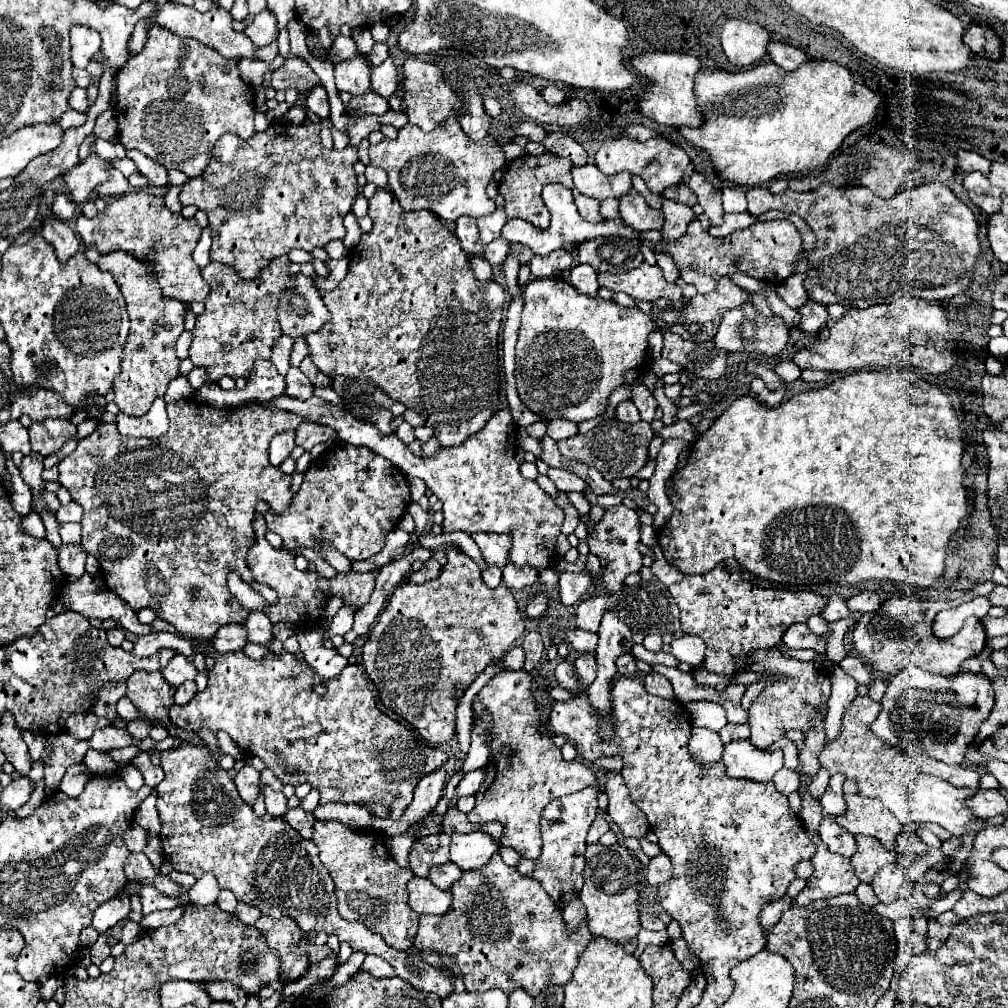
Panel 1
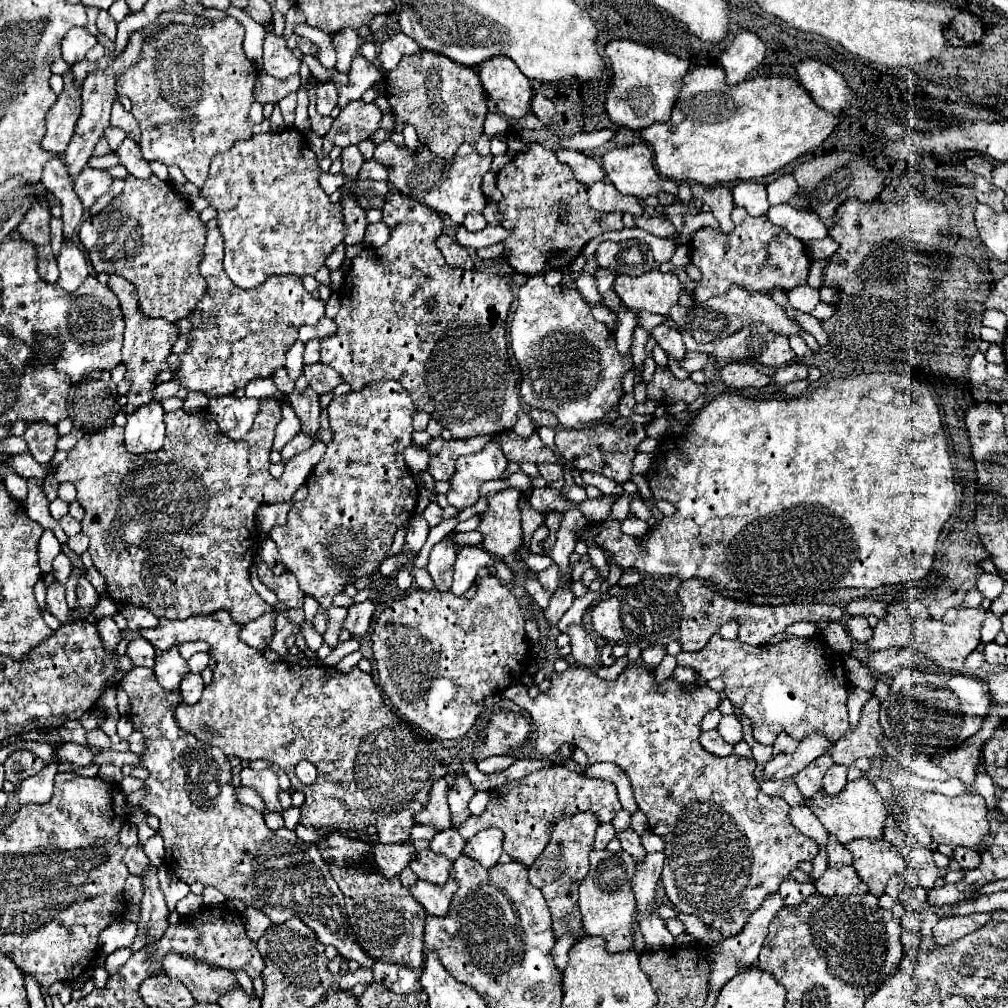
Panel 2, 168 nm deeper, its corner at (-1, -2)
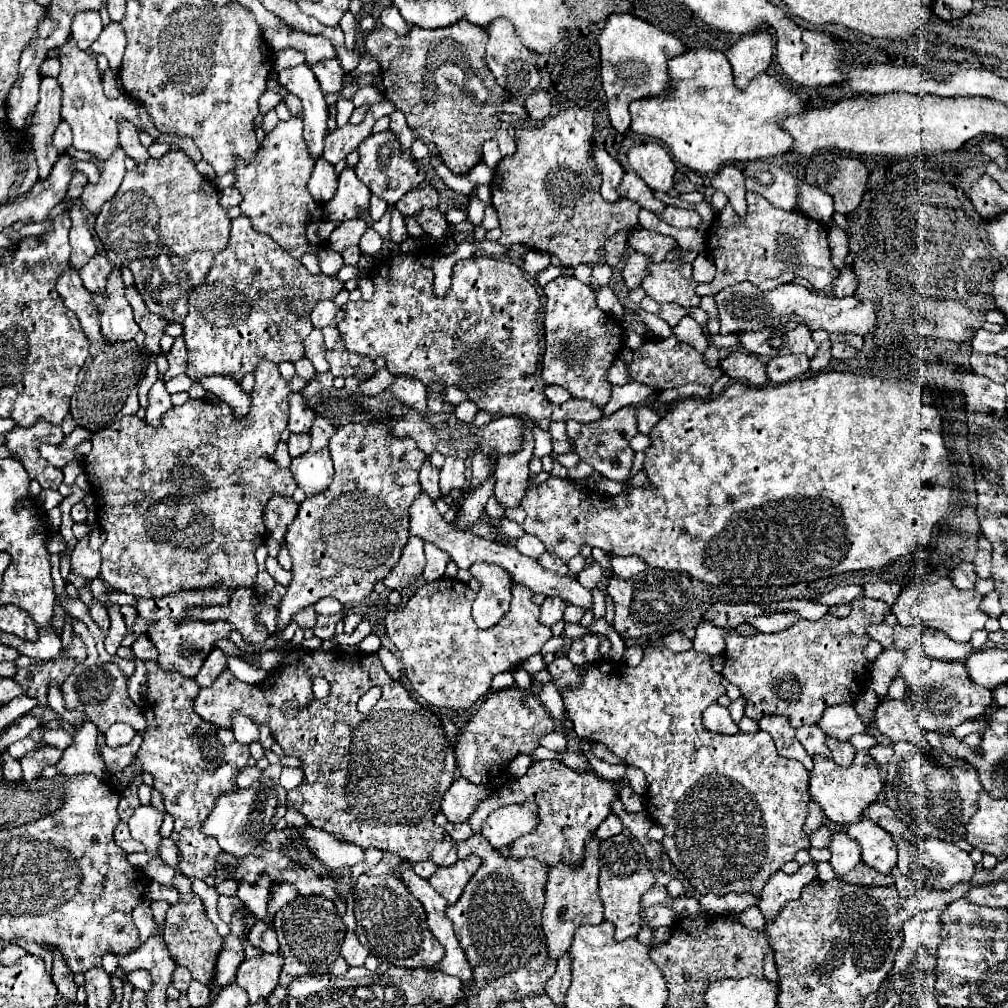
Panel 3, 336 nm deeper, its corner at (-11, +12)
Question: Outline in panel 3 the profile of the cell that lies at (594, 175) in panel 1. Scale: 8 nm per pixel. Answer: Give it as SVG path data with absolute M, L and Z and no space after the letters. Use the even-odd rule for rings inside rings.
M629 171L629 173L623 175L623 181L621 181L617 193L619 193L621 197L627 197L627 199L637 201L643 209L649 209L649 211L653 211L653 213L661 213L661 211L665 209L665 205L663 205L659 199L653 197L653 191L651 191L651 189L643 183L643 179L641 179L637 173L633 173L633 171Z

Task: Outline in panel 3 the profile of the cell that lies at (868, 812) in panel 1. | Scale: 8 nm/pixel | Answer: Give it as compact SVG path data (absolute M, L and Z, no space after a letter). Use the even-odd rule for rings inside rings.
M857 751L855 761L849 767L839 767L831 759L815 757L815 767L811 769L811 781L809 781L809 795L823 807L825 817L829 821L843 827L849 823L859 823L863 819L865 809L879 801L881 791L883 791L883 777L879 765L867 751Z

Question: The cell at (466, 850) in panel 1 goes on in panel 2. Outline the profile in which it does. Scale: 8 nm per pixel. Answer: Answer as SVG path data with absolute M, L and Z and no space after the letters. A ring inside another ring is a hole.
M483 829L465 843L463 855L469 855L483 867L493 867L497 865L497 859L503 853L501 845L503 845L503 833L499 829Z

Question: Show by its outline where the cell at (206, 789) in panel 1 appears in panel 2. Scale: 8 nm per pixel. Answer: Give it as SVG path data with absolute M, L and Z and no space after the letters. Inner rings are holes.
M135 667L129 671L123 681L119 683L131 701L129 721L133 723L135 731L141 731L145 737L145 751L139 755L141 765L149 771L149 777L143 781L143 787L147 789L147 797L141 801L143 811L149 815L159 817L161 827L159 833L165 839L165 859L163 863L181 879L183 883L191 885L195 881L203 885L211 885L219 889L227 899L241 899L245 905L251 905L265 915L273 923L283 923L291 917L299 917L305 925L309 925L315 933L319 943L323 945L335 945L337 951L345 959L357 961L361 967L367 967L373 971L373 981L385 985L393 993L413 993L421 991L419 977L423 969L409 967L409 965L389 965L385 961L373 961L355 941L347 913L344 909L344 896L337 887L335 879L329 873L329 867L321 859L321 851L313 843L301 841L295 831L289 831L283 827L283 835L277 835L277 831L271 831L265 825L265 819L261 813L253 811L247 805L241 805L235 799L235 787L231 783L231 765L223 751L217 751L217 747L211 747L205 741L199 741L193 735L187 735L175 721L175 707L181 703L179 691L167 691L157 681L151 669Z

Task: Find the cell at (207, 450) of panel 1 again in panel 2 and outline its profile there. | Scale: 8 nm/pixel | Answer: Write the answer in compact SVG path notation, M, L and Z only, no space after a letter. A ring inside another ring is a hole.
M263 399L261 403L261 411L257 413L257 419L251 427L251 431L239 439L239 441L233 441L229 437L225 437L217 423L211 419L209 411L199 411L199 413L185 413L183 409L177 409L177 411L171 411L171 413L165 413L165 427L167 427L167 435L165 435L165 445L161 451L155 451L155 453L145 453L145 455L133 455L129 451L125 451L125 445L123 445L123 427L107 427L103 431L97 431L97 433L87 433L79 439L79 443L69 451L67 459L63 463L59 463L57 467L57 481L69 481L75 485L77 489L77 501L81 503L81 507L85 509L85 519L83 519L83 533L91 539L89 543L89 553L93 557L93 565L95 569L105 577L105 589L107 589L107 595L125 605L137 605L137 607L145 607L149 609L153 615L157 617L165 617L165 619L187 619L187 617L193 617L193 615L211 615L219 609L227 609L231 613L231 617L245 625L265 613L271 613L273 607L269 603L265 603L253 589L251 581L249 581L249 567L253 563L253 557L259 551L260 538L257 530L255 530L255 511L259 505L263 503L285 503L289 501L295 491L299 489L299 485L303 485L309 477L309 473L303 473L301 475L301 481L279 481L279 479L273 479L271 473L269 473L269 453L271 453L271 441L273 441L273 433L275 433L275 425L279 423L281 419L281 407L275 399Z

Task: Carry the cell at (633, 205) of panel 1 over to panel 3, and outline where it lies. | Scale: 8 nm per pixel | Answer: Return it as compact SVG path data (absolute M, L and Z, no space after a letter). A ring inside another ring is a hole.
M667 205L665 211L659 215L659 219L663 219L665 223L679 227L679 229L689 229L689 227L697 227L701 217L695 211L687 211L687 209L677 209L673 205Z

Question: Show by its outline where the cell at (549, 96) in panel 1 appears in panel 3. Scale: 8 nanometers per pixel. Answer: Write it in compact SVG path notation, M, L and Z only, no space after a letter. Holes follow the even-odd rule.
M539 89L535 91L527 101L525 101L525 109L529 111L531 119L545 119L551 113L553 107L553 97L547 89Z

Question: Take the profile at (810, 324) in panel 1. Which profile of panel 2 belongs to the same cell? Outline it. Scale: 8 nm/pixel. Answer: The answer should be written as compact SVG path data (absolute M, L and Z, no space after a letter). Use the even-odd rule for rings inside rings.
M821 301L821 303L811 311L811 315L813 315L813 317L817 317L819 321L829 319L833 313L835 313L835 305L831 305L831 303L823 303L823 301Z

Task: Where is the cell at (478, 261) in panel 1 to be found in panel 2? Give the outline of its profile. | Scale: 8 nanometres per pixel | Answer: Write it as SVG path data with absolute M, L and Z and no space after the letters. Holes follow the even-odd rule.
M441 235L437 239L437 247L443 251L445 261L451 267L461 267L461 269L473 269L473 261L469 257L469 251L465 247L461 247L459 243L455 243L451 237Z

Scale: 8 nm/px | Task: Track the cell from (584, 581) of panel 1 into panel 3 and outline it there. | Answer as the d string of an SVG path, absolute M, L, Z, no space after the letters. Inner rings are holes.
M547 597L545 603L541 605L541 615L539 619L543 621L543 625L553 625L557 621L563 619L563 613L565 613L565 607L567 607L567 601L565 599L559 599L559 597Z

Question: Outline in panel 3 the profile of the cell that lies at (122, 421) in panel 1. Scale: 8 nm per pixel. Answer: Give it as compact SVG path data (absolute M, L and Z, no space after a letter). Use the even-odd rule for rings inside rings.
M157 381L149 391L149 405L145 421L149 427L159 429L163 425L163 413L171 409L171 397L163 387L163 381Z

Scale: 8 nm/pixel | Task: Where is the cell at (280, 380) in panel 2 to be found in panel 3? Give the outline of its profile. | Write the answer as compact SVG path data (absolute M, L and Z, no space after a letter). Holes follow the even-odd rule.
M303 357L303 359L299 359L299 361L295 363L295 373L297 373L299 377L307 379L307 381L311 381L311 379L315 377L315 369L313 369L311 361L307 361L305 357Z

